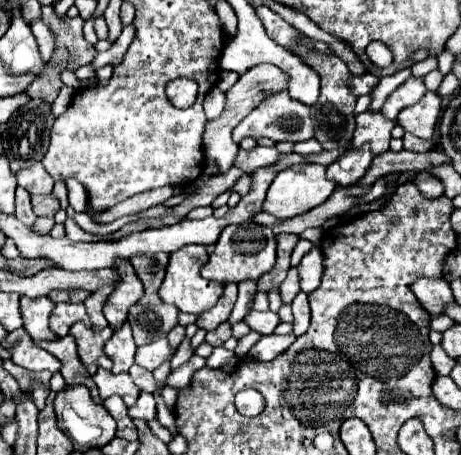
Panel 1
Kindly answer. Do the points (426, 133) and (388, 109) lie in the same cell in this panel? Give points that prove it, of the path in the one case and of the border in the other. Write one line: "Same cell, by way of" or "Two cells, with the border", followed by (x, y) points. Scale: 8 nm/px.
Two cells, with the border (397, 120), (399, 113), (404, 108), (417, 103), (428, 90)

